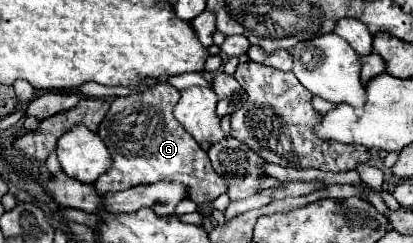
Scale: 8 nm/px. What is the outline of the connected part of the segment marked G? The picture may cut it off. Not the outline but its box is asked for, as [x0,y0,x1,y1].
[94,81,226,205]

